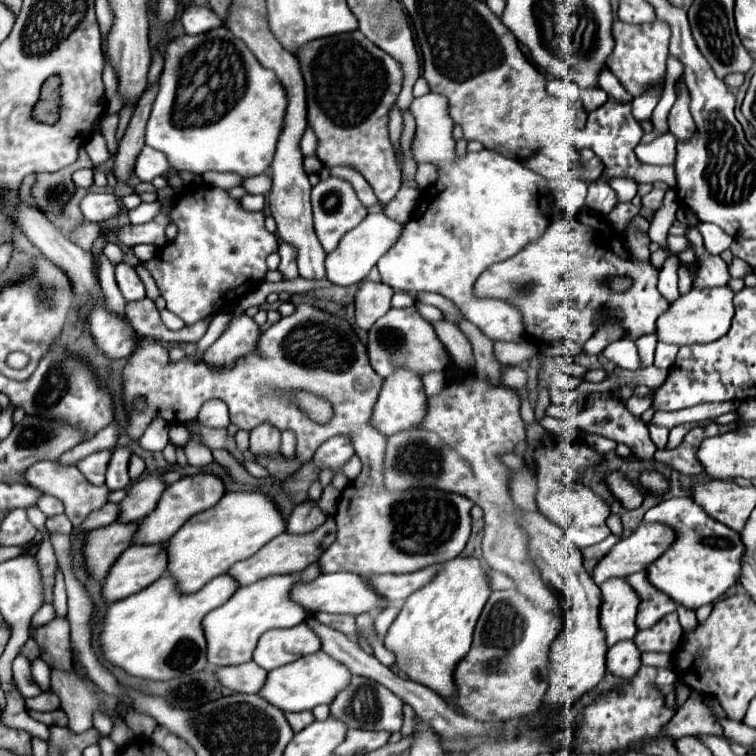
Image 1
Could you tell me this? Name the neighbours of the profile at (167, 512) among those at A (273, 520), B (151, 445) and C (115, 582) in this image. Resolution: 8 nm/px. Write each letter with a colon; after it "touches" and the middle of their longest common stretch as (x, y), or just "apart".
A: touches (192, 516)
B: apart
C: touches (149, 543)

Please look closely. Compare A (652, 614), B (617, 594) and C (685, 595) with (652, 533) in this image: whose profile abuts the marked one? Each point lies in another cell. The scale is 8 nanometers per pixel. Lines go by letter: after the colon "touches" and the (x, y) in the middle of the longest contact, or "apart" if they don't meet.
A: touches (636, 572)
B: touches (613, 576)
C: touches (670, 545)

